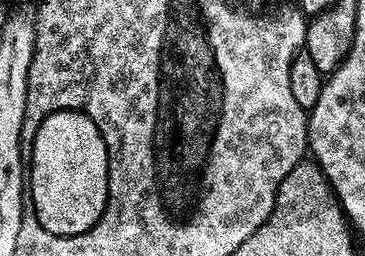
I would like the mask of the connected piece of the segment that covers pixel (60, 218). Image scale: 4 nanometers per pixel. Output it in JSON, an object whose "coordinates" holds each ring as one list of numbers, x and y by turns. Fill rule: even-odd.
{"coordinates":[[58,112,44,116,31,131,32,151,26,154,26,193,34,198,34,210,40,224,50,232,80,232,98,216,104,193,104,141,94,122,76,112]]}

